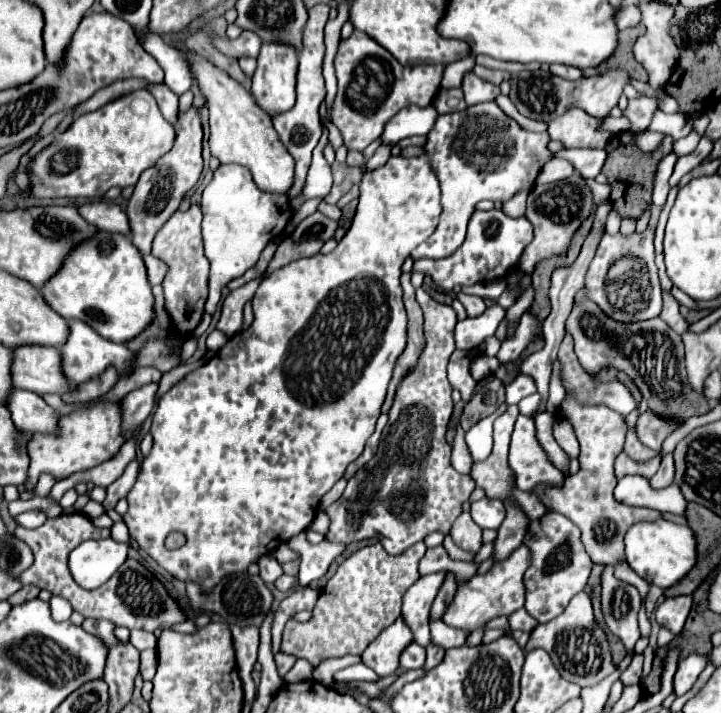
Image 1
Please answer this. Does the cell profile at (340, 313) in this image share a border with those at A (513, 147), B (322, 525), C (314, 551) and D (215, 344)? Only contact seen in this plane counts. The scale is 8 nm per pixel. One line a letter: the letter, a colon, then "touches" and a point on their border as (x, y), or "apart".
A: touches (439, 200)
B: touches (312, 518)
C: touches (295, 535)
D: touches (221, 347)

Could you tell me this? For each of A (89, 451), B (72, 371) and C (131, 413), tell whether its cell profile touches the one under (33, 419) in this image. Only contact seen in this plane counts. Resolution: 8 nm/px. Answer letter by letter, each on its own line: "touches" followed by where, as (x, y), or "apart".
A: touches (47, 432)
B: apart
C: apart

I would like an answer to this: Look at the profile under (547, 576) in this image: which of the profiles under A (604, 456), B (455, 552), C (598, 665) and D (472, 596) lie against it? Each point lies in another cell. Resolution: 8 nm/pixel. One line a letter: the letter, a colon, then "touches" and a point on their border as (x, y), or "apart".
A: touches (578, 529)
B: apart
C: touches (563, 609)
D: touches (526, 572)

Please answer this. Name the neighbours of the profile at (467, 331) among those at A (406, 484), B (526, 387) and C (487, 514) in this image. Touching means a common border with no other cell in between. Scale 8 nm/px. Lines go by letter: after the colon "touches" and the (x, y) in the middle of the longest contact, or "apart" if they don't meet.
A: touches (453, 335)
B: apart
C: apart

